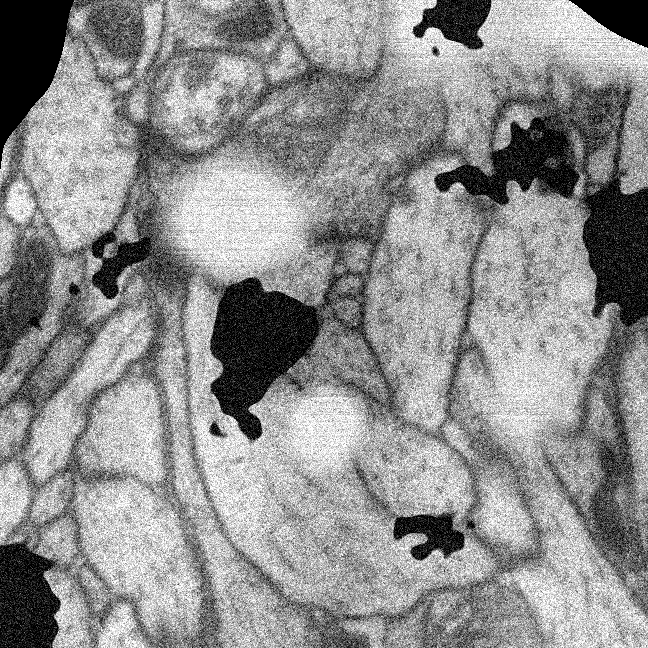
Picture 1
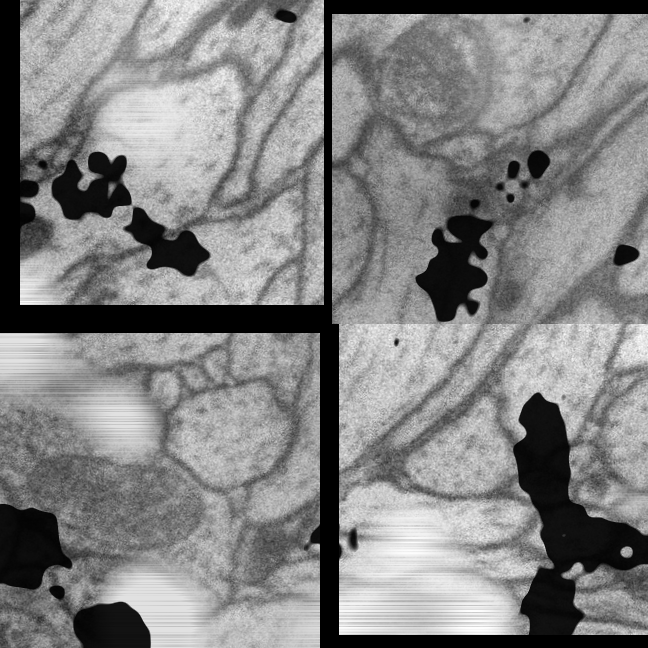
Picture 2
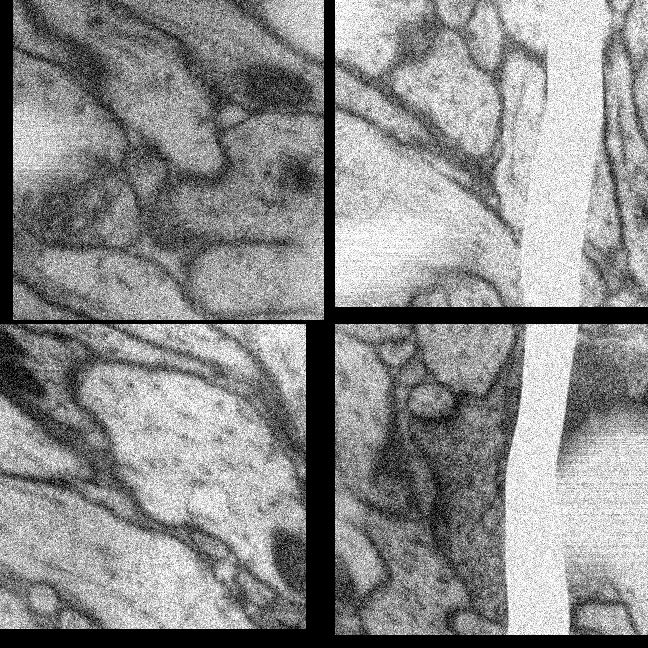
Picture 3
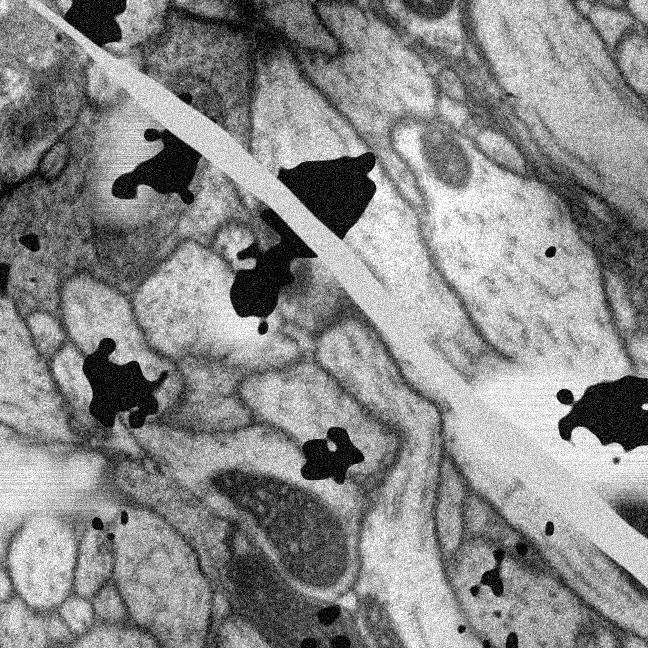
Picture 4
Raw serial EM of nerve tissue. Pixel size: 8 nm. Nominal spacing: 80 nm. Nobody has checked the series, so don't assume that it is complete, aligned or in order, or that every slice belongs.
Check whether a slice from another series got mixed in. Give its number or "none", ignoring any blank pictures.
none

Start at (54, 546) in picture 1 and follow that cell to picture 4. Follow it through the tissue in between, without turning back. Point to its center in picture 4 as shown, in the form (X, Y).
(107, 604)

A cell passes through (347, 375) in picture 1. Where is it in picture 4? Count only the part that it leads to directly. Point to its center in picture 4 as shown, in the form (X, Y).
(211, 406)

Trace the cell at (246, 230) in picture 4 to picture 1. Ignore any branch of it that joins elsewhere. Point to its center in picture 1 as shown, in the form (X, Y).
(357, 252)

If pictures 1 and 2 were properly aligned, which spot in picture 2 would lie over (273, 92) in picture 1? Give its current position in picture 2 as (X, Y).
(74, 538)

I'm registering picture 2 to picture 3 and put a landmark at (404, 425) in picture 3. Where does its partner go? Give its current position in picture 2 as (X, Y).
(141, 367)

